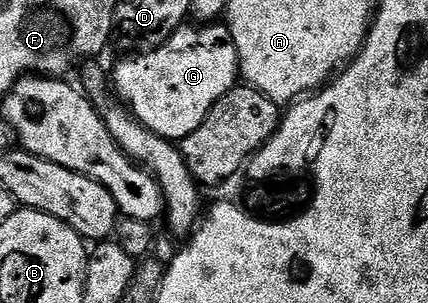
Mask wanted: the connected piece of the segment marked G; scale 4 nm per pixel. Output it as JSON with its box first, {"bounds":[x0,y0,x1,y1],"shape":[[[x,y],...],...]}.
{"bounds":[112,26,240,141],"shape":[[[190,26],[179,27],[165,43],[151,51],[122,57],[126,59],[115,65],[114,75],[112,71],[112,87],[117,98],[130,108],[139,123],[171,141],[181,141],[188,133],[196,133],[204,125],[204,117],[208,117],[212,105],[240,83],[238,54],[230,28]]]}

